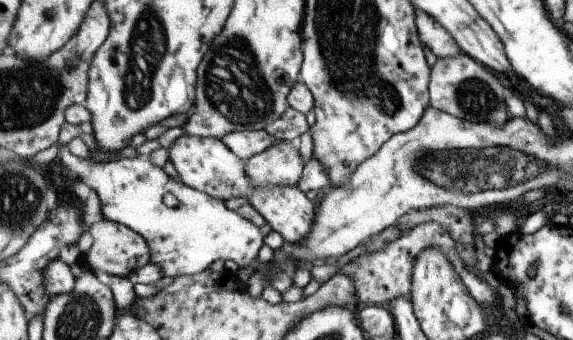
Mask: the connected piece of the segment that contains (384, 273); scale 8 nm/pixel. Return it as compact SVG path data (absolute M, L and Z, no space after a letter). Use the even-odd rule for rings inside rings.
M437 222L418 225L396 240L387 242L383 246L383 249L374 252L365 252L364 254L361 253L346 266L343 266L337 273L345 274L347 277L350 277L361 305L390 306L394 299L411 299L413 270L417 258L427 247L431 246L438 246L438 248L443 251L447 259L462 276L463 283L467 286L468 292L479 301L480 304L488 305L489 303L499 301L497 291L489 286L489 283L479 278L477 273L467 271L467 267L465 267L467 265L463 259L461 259L457 249L458 246L453 236L449 235L442 227L442 224L438 224Z

